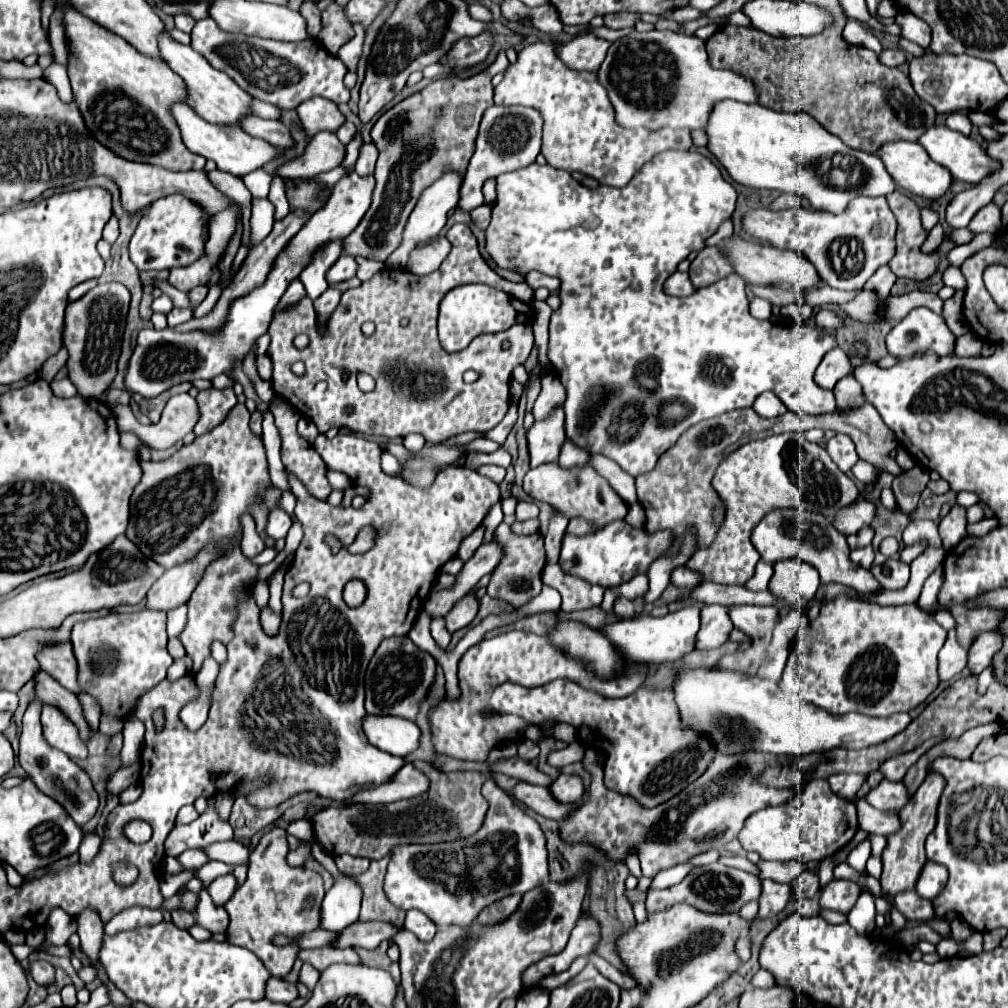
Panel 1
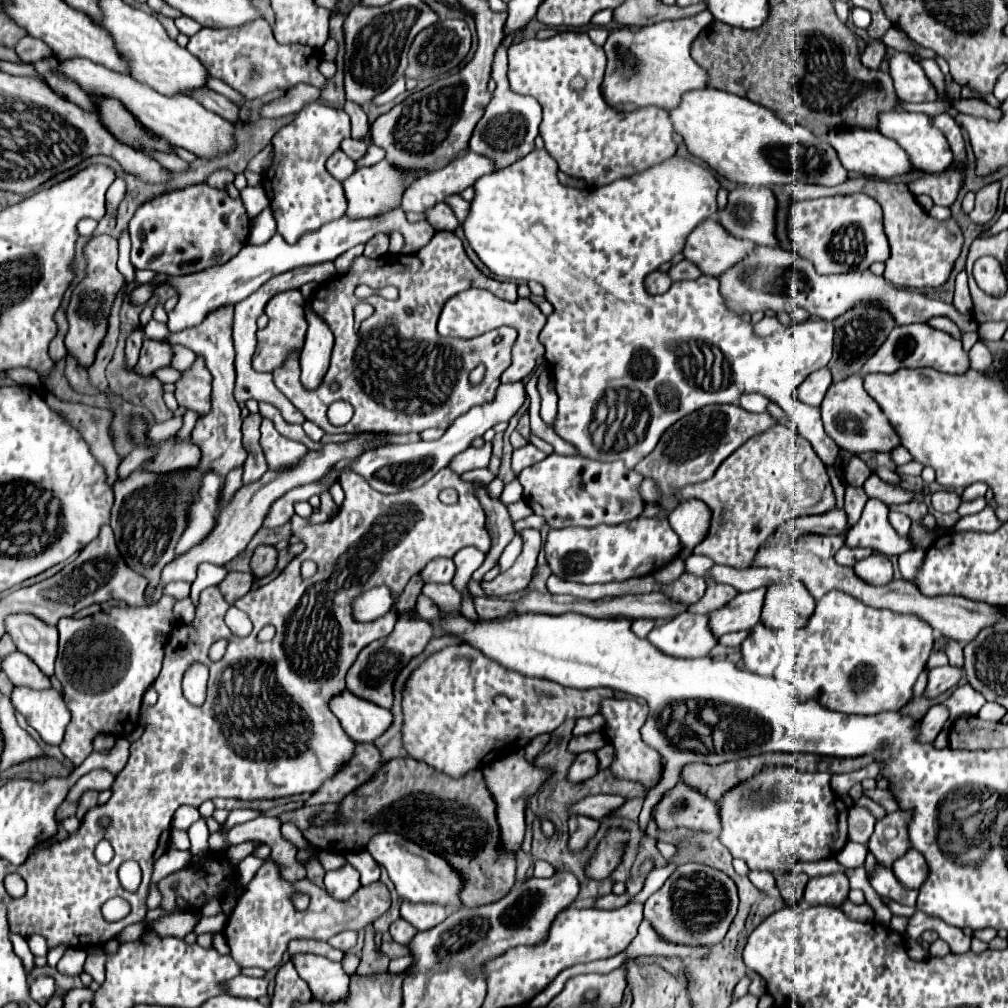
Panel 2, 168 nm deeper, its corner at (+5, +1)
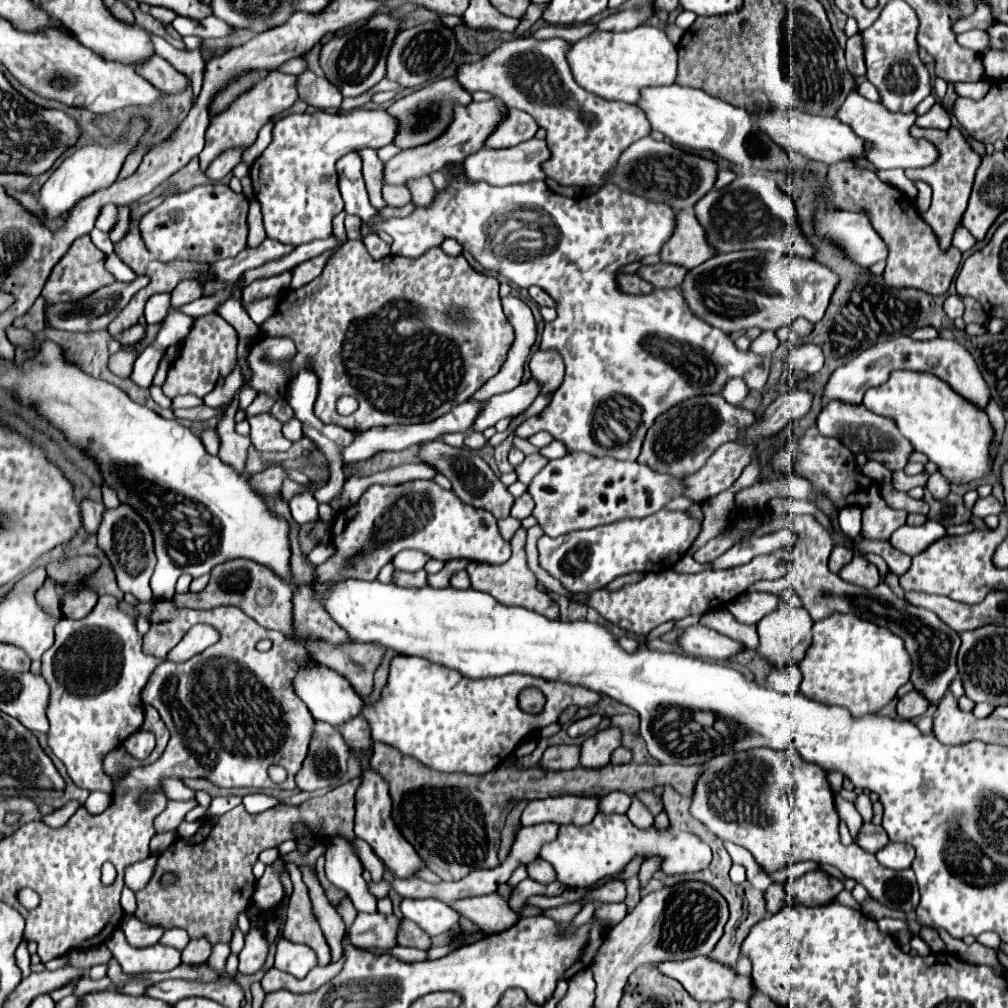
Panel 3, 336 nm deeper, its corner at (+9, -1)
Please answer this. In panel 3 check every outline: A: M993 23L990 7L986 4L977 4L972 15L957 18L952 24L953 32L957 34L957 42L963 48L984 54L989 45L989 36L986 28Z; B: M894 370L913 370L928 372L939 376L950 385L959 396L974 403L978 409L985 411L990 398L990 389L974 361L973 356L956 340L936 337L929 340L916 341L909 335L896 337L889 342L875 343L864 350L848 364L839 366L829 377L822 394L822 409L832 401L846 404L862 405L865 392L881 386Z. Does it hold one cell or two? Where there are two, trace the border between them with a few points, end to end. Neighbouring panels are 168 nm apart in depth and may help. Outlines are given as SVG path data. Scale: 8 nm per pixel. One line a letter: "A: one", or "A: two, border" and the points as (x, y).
A: two, border (985, 31), (980, 28), (973, 28), (957, 35)
B: one

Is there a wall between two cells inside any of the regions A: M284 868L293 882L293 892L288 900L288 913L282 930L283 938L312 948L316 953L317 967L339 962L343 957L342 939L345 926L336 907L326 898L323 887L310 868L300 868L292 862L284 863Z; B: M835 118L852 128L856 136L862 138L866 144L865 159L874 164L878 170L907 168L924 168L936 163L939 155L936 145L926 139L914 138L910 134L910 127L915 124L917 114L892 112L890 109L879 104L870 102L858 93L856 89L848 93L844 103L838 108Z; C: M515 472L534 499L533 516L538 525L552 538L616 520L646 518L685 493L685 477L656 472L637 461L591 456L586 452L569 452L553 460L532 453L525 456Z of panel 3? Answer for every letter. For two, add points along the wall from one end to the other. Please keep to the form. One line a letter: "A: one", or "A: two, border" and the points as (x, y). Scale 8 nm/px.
A: two, border (301, 868), (302, 879), (308, 888), (312, 913), (329, 948), (330, 963)
B: one
C: two, border (549, 460), (531, 479), (527, 487)

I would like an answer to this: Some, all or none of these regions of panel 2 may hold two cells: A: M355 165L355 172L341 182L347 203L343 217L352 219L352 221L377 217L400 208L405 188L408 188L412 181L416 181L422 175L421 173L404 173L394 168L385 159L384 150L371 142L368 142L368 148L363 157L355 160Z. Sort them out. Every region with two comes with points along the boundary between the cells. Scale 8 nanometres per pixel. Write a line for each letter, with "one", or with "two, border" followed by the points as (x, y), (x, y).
A: two, border (384, 159), (382, 158), (373, 164), (356, 169)

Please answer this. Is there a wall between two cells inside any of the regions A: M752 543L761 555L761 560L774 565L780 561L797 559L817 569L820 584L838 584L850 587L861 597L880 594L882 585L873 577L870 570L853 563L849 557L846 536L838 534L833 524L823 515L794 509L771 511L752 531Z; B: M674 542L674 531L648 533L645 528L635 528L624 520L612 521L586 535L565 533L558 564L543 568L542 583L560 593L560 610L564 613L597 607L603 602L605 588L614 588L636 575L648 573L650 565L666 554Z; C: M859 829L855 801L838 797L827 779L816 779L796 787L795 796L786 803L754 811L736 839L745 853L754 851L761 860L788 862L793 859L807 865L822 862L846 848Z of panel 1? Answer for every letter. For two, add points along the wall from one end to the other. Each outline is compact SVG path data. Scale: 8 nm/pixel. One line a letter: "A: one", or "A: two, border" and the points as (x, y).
A: one
B: two, border (558, 563), (563, 570), (570, 574), (591, 584), (600, 584), (604, 588)
C: one

